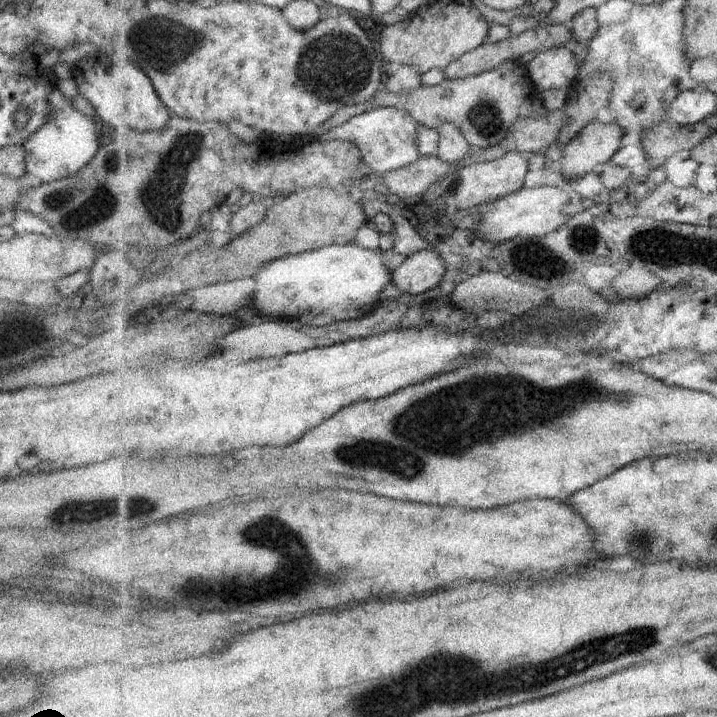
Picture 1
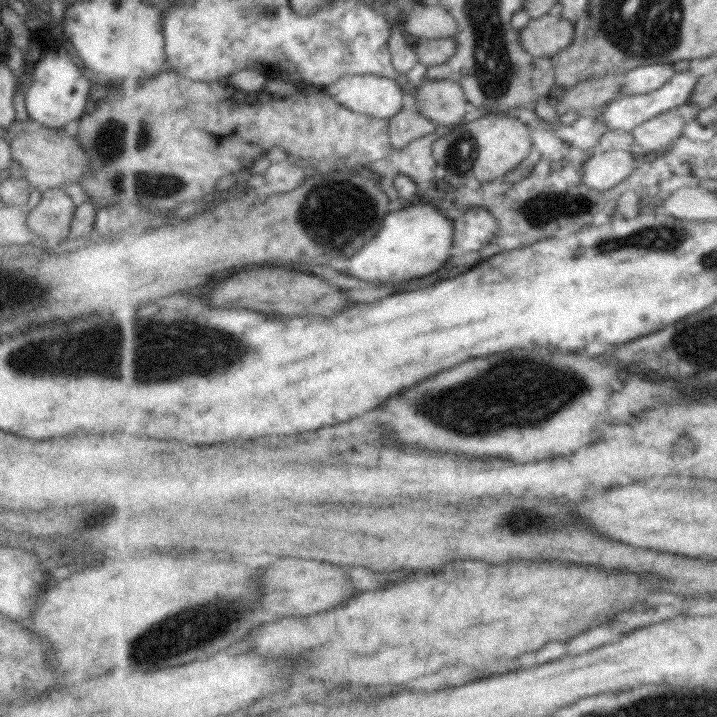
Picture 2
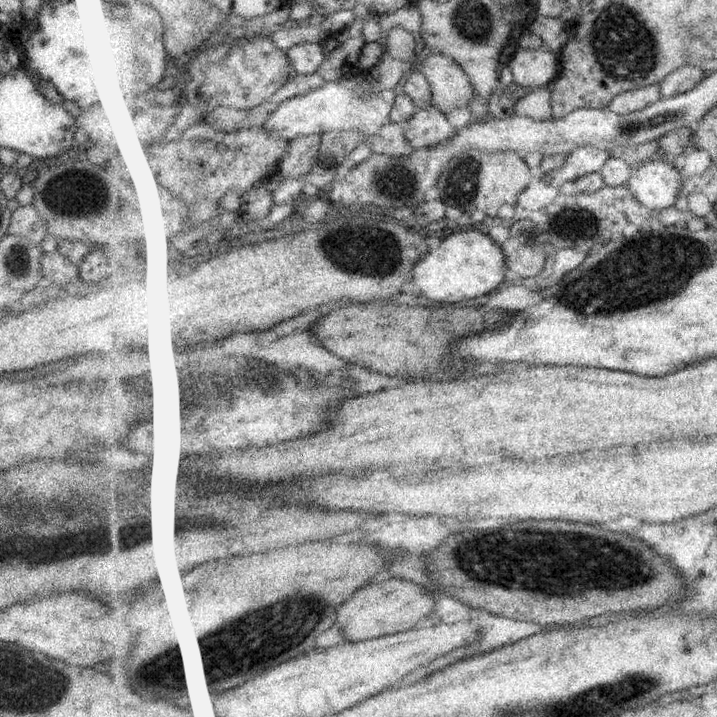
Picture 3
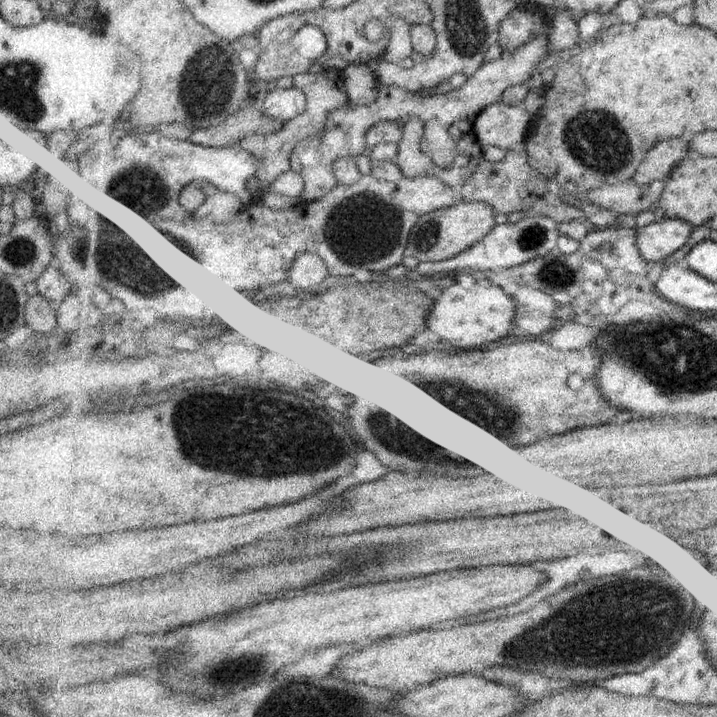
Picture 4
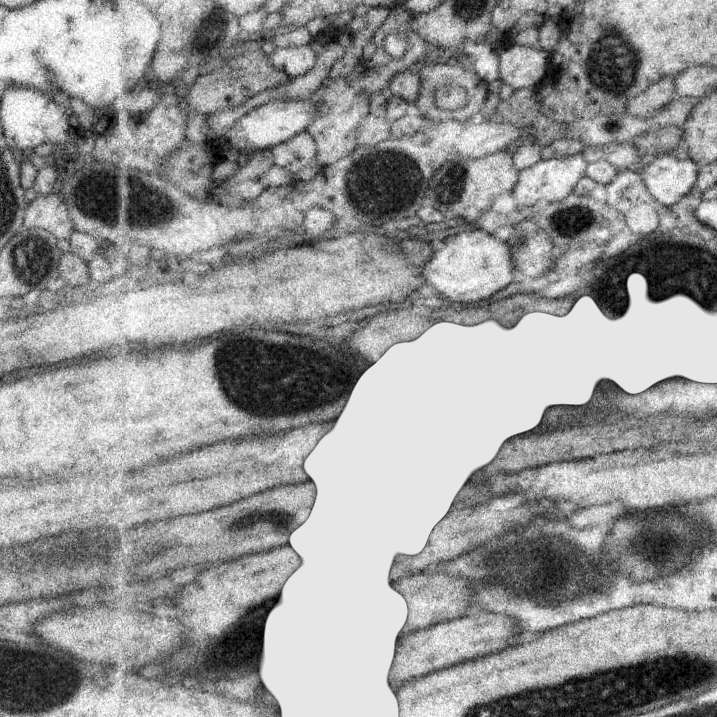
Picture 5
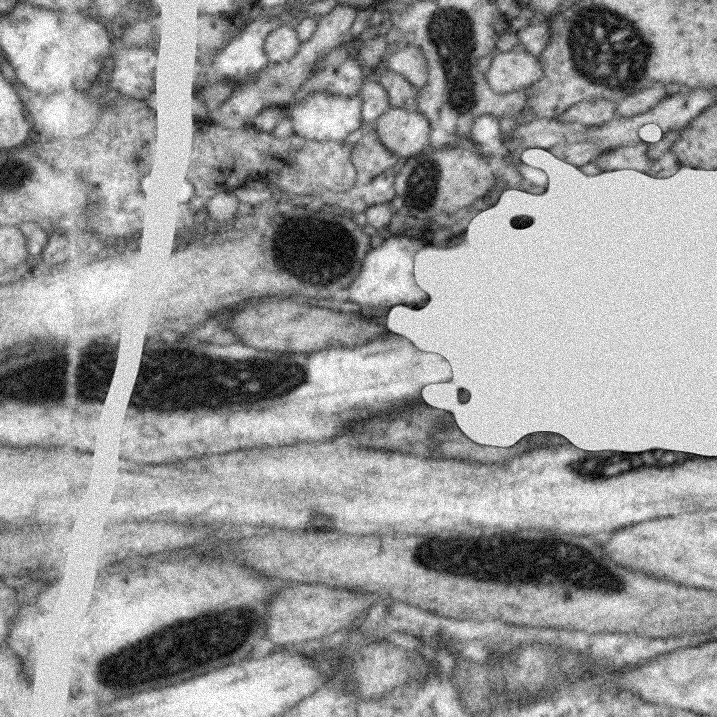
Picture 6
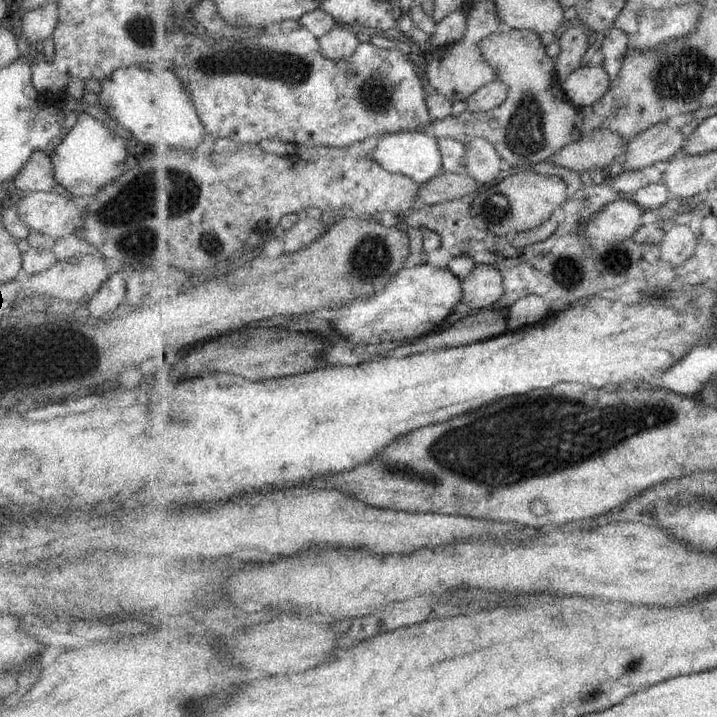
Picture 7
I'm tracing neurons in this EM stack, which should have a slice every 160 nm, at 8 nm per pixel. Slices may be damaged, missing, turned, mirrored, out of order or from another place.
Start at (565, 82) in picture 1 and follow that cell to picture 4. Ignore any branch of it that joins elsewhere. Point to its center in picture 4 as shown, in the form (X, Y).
(501, 126)

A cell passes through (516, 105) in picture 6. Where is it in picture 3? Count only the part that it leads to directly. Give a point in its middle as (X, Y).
(473, 27)

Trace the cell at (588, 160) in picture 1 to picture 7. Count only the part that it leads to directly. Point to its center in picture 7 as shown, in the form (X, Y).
(660, 143)

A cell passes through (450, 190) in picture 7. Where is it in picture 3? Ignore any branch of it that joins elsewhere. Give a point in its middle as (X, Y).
(391, 142)

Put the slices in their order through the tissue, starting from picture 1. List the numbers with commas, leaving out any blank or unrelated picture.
1, 7, 2, 6, 3, 5, 4

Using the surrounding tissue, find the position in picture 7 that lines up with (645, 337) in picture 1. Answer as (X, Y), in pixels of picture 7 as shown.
(685, 355)

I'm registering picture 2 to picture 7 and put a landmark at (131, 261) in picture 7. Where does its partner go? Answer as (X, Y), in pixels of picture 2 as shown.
(99, 201)

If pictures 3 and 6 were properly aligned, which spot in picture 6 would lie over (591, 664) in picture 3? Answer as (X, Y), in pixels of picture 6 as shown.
(535, 666)

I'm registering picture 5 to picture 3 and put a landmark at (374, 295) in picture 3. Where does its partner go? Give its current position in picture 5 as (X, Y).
(361, 297)

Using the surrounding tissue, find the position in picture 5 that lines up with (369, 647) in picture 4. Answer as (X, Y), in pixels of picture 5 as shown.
(424, 581)

